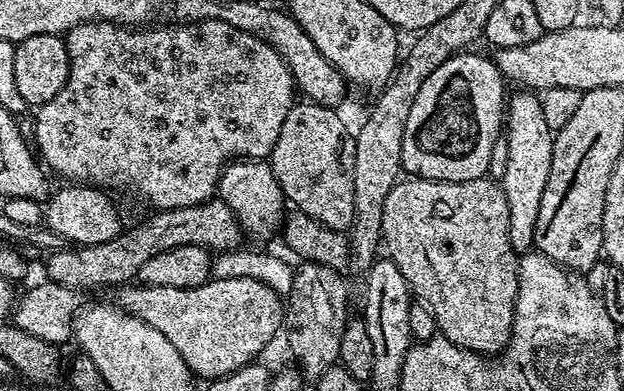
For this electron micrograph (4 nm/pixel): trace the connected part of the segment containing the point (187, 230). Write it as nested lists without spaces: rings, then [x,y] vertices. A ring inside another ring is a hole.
[[[212,198],[197,206],[159,210],[151,215],[155,216],[141,221],[132,232],[120,231],[115,240],[100,244],[68,246],[50,253],[46,257],[46,279],[52,284],[76,290],[99,288],[102,284],[127,286],[136,279],[139,268],[145,262],[162,252],[171,251],[175,247],[197,246],[218,254],[238,249],[241,244],[239,239],[244,239],[245,236],[233,210],[229,210],[222,198]]]

